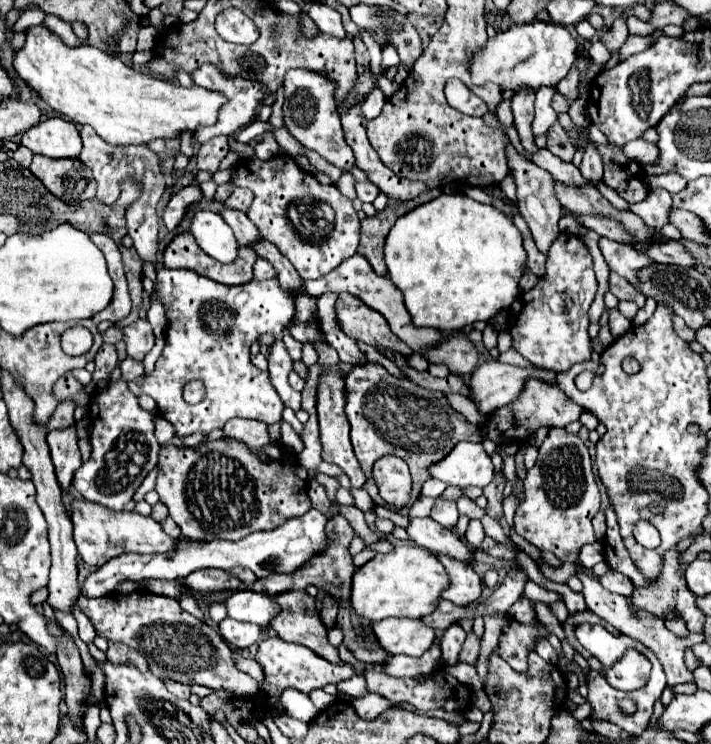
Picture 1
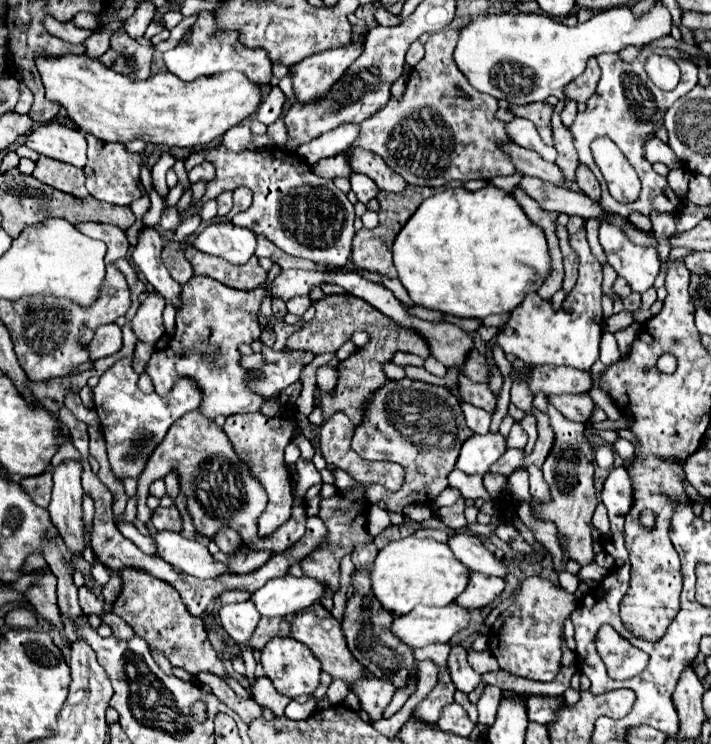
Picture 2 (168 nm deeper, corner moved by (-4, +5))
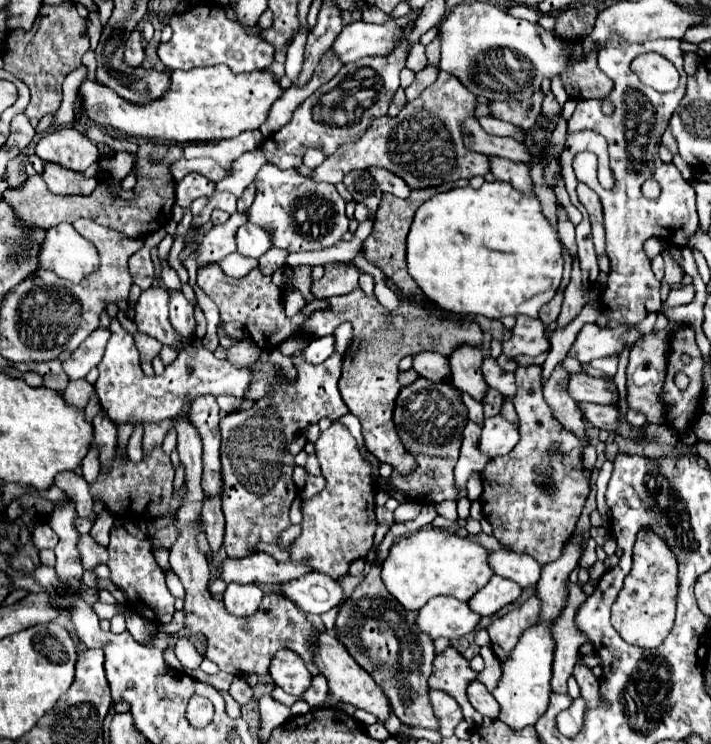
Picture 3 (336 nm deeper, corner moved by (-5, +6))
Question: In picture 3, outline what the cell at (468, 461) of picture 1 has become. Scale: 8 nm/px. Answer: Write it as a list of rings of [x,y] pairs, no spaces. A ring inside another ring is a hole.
[[[503,415],[485,419],[479,449],[491,457],[505,455],[519,441],[519,429],[515,423],[507,421]]]

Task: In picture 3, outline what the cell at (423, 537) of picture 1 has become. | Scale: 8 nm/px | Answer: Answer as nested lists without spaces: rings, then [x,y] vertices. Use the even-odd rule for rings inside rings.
[[[493,551],[489,553],[489,565],[495,575],[511,579],[521,587],[537,585],[539,581],[539,563],[531,555],[515,551]]]

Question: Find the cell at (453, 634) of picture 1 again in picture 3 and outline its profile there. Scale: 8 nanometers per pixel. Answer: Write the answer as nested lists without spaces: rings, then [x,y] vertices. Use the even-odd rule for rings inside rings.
[[[477,679],[473,683],[469,683],[467,687],[467,697],[471,701],[471,705],[485,717],[489,719],[497,719],[499,717],[499,703],[493,699],[493,695],[487,691],[487,687],[483,683],[479,683]]]

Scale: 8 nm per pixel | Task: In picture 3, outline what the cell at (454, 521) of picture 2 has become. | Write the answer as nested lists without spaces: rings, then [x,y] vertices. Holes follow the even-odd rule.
[[[469,423],[465,427],[463,445],[461,445],[461,457],[459,457],[457,467],[455,467],[459,487],[465,487],[469,475],[475,473],[475,471],[481,473],[485,469],[485,465],[491,461],[491,457],[487,457],[487,455],[483,455],[479,451],[479,433],[481,433],[481,427],[475,425],[475,423]]]

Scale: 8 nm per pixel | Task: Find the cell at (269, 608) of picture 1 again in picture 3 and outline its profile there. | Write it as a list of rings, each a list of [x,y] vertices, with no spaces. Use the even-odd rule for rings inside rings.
[[[313,571],[311,575],[303,575],[289,583],[281,585],[281,595],[297,603],[301,611],[321,615],[343,601],[343,587],[337,579]]]

